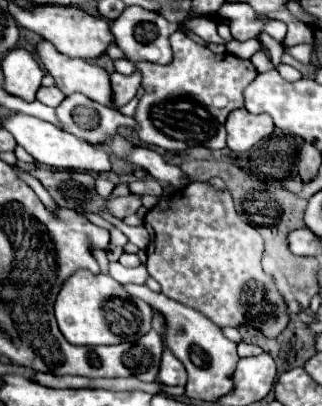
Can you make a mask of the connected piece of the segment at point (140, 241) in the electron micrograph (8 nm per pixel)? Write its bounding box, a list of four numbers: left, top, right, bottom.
[99,210,150,250]

